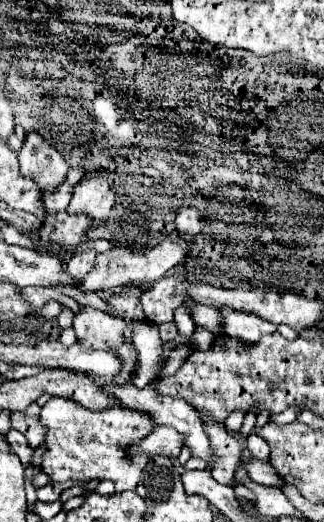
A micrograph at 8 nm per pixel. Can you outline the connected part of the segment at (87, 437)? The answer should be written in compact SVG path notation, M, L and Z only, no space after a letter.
M53 397L49 399L41 409L41 421L49 429L45 443L49 449L49 455L45 457L43 471L53 481L67 481L67 479L109 479L115 483L117 493L135 489L141 471L145 469L149 457L147 455L125 455L125 447L137 443L137 439L143 439L151 429L153 421L149 415L133 411L133 409L103 409L103 411L91 411L81 407L73 399L65 397Z

